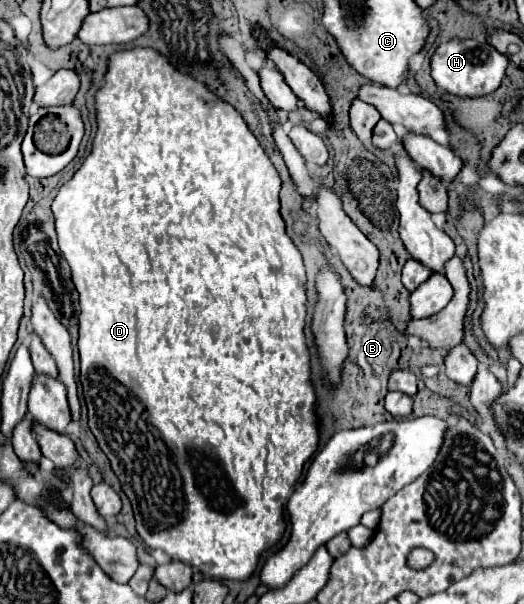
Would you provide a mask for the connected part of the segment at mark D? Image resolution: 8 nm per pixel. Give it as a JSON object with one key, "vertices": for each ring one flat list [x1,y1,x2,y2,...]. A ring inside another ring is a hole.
{"vertices":[[144,48,126,50,126,52,118,52,118,54,114,54,110,58,110,62,108,62,108,74,106,74,106,84,96,94,96,108,98,108,98,132,96,132,96,138,94,138,94,144,92,144,92,152,84,160,82,168,60,188,58,196,52,202,52,212,56,216,58,244,60,244,60,250,62,250,64,258,68,260,68,264,72,268,72,280,74,280,74,286,76,286,76,290,80,294,80,316,78,316,78,320,80,320,80,338,78,338,78,352,80,352,80,370,82,370,84,398,86,398,86,406,88,406,88,424,90,424,92,434,98,440,98,446,108,456,108,460,112,464,112,470,114,470,114,474,118,476,118,480,122,484,122,492,132,502,134,516,136,516,136,532,138,532,138,536,152,550,160,548,172,560,186,562,186,564,198,568,208,578,244,582,244,580,248,580,256,572,256,568,260,564,260,556,268,548,276,546,282,540,284,530,286,530,284,506,286,506,288,498,292,496,292,492,296,490,296,484,302,480,302,468,304,468,304,464,318,450,318,442,320,442,320,420,316,416,316,402,318,402,318,398,316,398,316,392,314,392,314,386,312,386,312,360,310,360,308,340,306,340,306,334,304,334,304,328,306,328,306,304,308,304,306,272,304,272,302,254,296,248,296,244,292,242,292,238,286,234,286,224,284,224,284,220,280,216,280,198,278,198,278,194,280,194,280,184,282,182,280,182,280,176,278,176,274,164,264,154,260,142,252,136,252,132,248,132,248,126,244,124,242,116,230,104,224,104,224,102,216,100,216,96,212,96,212,92,208,92,204,88,204,84,200,84,200,82,192,80,190,76,184,76,176,68,172,68,168,64,168,60,164,60,164,56,160,56,152,48,150,50,144,50]]}

